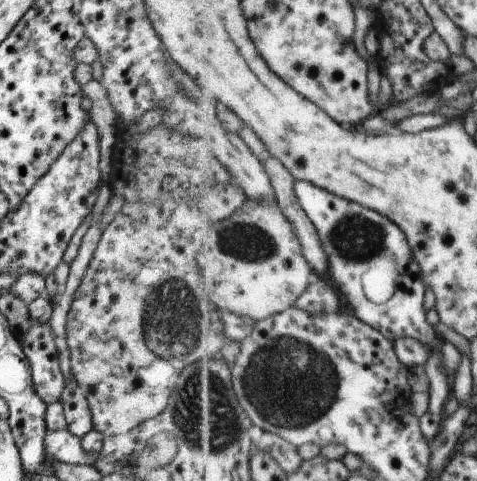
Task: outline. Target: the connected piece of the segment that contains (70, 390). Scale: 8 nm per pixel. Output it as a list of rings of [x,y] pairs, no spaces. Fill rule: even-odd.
[[[70,376],[68,382],[65,382],[60,400],[62,401],[67,429],[81,439],[92,430],[93,424],[86,394],[74,376]]]

